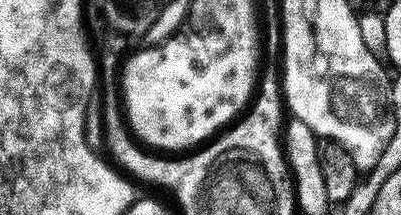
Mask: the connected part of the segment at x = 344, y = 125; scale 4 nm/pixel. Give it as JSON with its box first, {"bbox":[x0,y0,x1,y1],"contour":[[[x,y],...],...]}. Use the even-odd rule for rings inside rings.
{"bbox":[279,29,384,170],"contour":[[[307,29],[305,35],[303,35],[303,47],[279,47],[279,57],[281,57],[279,80],[283,90],[284,104],[287,106],[288,112],[290,109],[293,112],[292,116],[296,120],[307,123],[307,127],[311,127],[318,138],[337,141],[340,145],[344,145],[349,150],[351,159],[357,164],[358,170],[371,170],[379,162],[380,153],[384,148],[379,145],[381,137],[375,137],[369,131],[363,131],[363,125],[359,125],[365,117],[367,119],[373,117],[371,109],[361,109],[363,105],[369,105],[369,95],[367,97],[359,95],[359,105],[355,107],[353,121],[337,121],[331,115],[329,99],[325,97],[325,93],[327,93],[325,89],[329,89],[329,83],[327,83],[327,75],[325,75],[321,57],[319,57],[319,53],[317,53],[317,49],[313,45],[309,29]],[[321,83],[325,83],[325,85],[321,85]],[[361,99],[367,99],[367,101],[361,101]]]}

